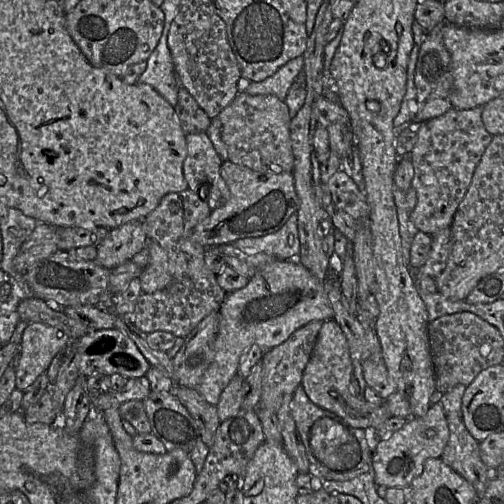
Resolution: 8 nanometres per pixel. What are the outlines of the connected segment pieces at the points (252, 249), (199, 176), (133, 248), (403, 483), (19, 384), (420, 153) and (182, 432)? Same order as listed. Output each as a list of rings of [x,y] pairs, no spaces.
[[[297,214],[276,232],[260,237],[248,237],[236,240],[231,245],[248,255],[265,253],[274,259],[296,260],[300,252]]]
[[[205,132],[188,134],[185,136],[185,140],[187,156],[183,162],[183,175],[188,189],[206,201],[211,210],[223,206],[228,201],[230,193],[220,173],[222,159]]]
[[[141,221],[125,223],[109,230],[97,246],[95,262],[108,270],[131,260],[133,255],[145,247],[148,240]]]
[[[440,403],[431,405],[425,416],[406,420],[405,425],[387,439],[377,440],[377,435],[371,434],[371,441],[374,442],[372,463],[376,486],[401,489],[409,487],[413,479],[422,474],[427,459],[441,458],[443,454],[449,439],[449,428]]]
[[[39,322],[28,323],[23,331],[20,353],[11,363],[15,367],[16,389],[26,391],[69,342],[70,338],[61,329]]]
[[[483,107],[468,110],[452,108],[443,115],[416,126],[417,143],[410,153],[410,160],[414,168],[411,188],[416,191],[417,204],[409,213],[409,219],[417,231],[432,236],[451,226],[455,212],[469,188],[474,171],[493,138],[484,127],[482,111]]]
[[[150,392],[143,400],[151,433],[165,446],[167,452],[183,450],[187,453],[200,438],[199,429],[179,399],[168,392]]]

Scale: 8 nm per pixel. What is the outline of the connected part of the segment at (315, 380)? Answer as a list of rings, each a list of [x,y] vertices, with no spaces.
[[[335,319],[327,320],[317,335],[310,360],[303,372],[301,386],[315,405],[336,414],[354,428],[375,432],[392,415],[384,404],[371,405],[351,393],[352,373],[352,360],[346,336]]]

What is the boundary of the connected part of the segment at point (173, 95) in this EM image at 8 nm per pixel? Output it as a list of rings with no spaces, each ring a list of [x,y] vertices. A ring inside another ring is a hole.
[[[162,31],[157,46],[146,60],[146,69],[136,83],[148,84],[154,88],[172,107],[177,104],[177,78],[171,54],[167,45],[168,31]]]

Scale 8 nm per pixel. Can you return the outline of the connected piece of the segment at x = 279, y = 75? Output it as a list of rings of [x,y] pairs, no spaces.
[[[296,57],[261,82],[242,83],[242,91],[249,95],[274,95],[284,101],[290,87],[303,72],[303,67],[303,57]]]

